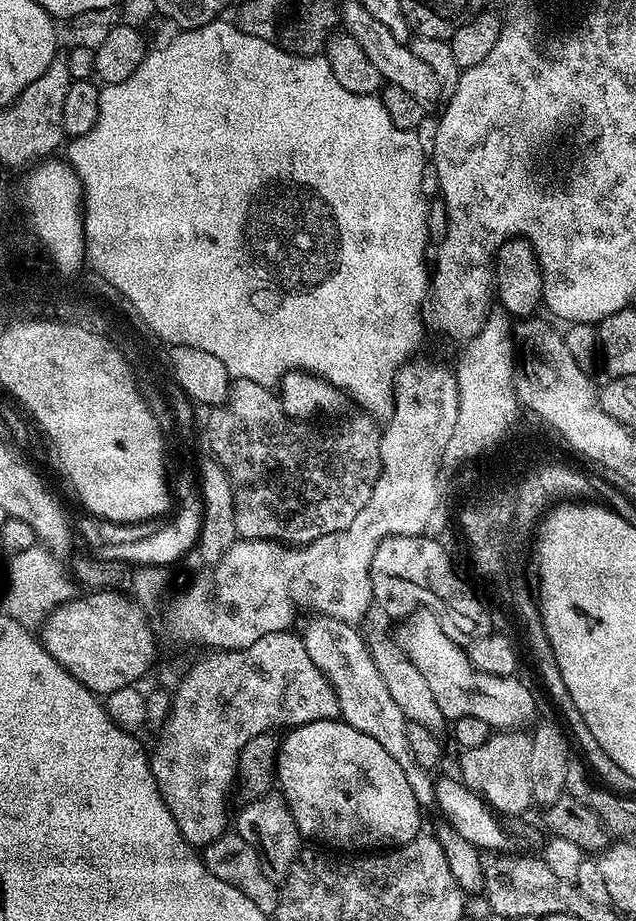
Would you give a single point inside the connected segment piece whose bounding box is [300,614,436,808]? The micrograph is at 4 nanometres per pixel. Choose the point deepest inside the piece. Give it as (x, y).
(336, 648)

